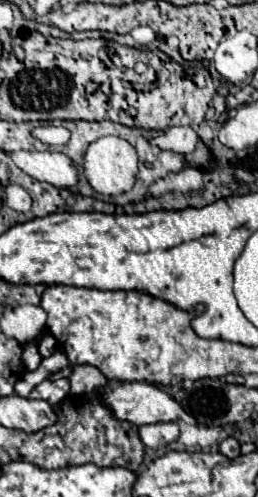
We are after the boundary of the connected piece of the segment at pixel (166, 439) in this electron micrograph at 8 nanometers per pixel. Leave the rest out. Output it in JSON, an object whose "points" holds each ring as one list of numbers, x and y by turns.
{"points":[[153,423,153,425,141,425,139,437,149,449,159,449,163,445,169,445,177,441,179,437,179,425,177,423]]}

